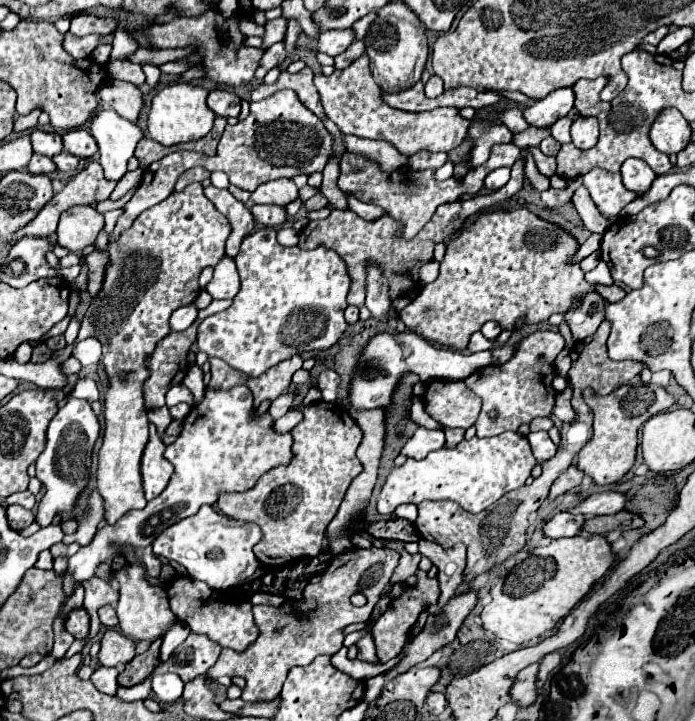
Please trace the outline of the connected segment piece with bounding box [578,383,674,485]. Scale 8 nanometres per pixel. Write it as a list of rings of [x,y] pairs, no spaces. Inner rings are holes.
[[[654,383],[622,385],[620,389],[614,389],[606,397],[596,395],[592,389],[584,389],[582,397],[584,397],[584,403],[588,403],[592,413],[594,413],[594,435],[580,449],[578,467],[586,475],[590,475],[596,485],[618,483],[634,465],[634,457],[636,457],[636,449],[638,449],[638,439],[636,439],[638,429],[652,415],[670,409],[674,403],[674,397],[668,395],[664,387],[654,385]]]

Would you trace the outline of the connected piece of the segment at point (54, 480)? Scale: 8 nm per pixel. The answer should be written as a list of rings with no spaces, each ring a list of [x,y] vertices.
[[[66,397],[66,405],[58,409],[58,413],[52,417],[48,425],[48,443],[36,461],[36,477],[48,489],[38,505],[38,513],[36,513],[38,525],[46,527],[56,513],[72,511],[78,493],[88,483],[90,465],[92,465],[92,459],[90,459],[92,445],[98,437],[100,437],[100,423],[94,411],[90,409],[90,403],[82,399]]]

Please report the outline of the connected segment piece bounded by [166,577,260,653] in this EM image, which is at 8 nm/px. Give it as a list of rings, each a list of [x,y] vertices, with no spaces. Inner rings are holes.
[[[174,577],[166,585],[172,613],[186,623],[194,633],[204,633],[212,641],[220,643],[222,647],[230,647],[234,651],[244,651],[252,641],[258,637],[258,625],[252,617],[252,605],[250,603],[222,603],[222,601],[208,601],[210,589],[204,583],[192,581],[190,577]]]

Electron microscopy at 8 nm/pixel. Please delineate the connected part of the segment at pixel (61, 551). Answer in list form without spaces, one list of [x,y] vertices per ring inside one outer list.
[[[59,542],[54,544],[50,548],[50,552],[52,553],[54,558],[57,557],[71,557],[80,549],[80,545],[78,543],[72,543],[69,545],[64,544],[63,542]]]

